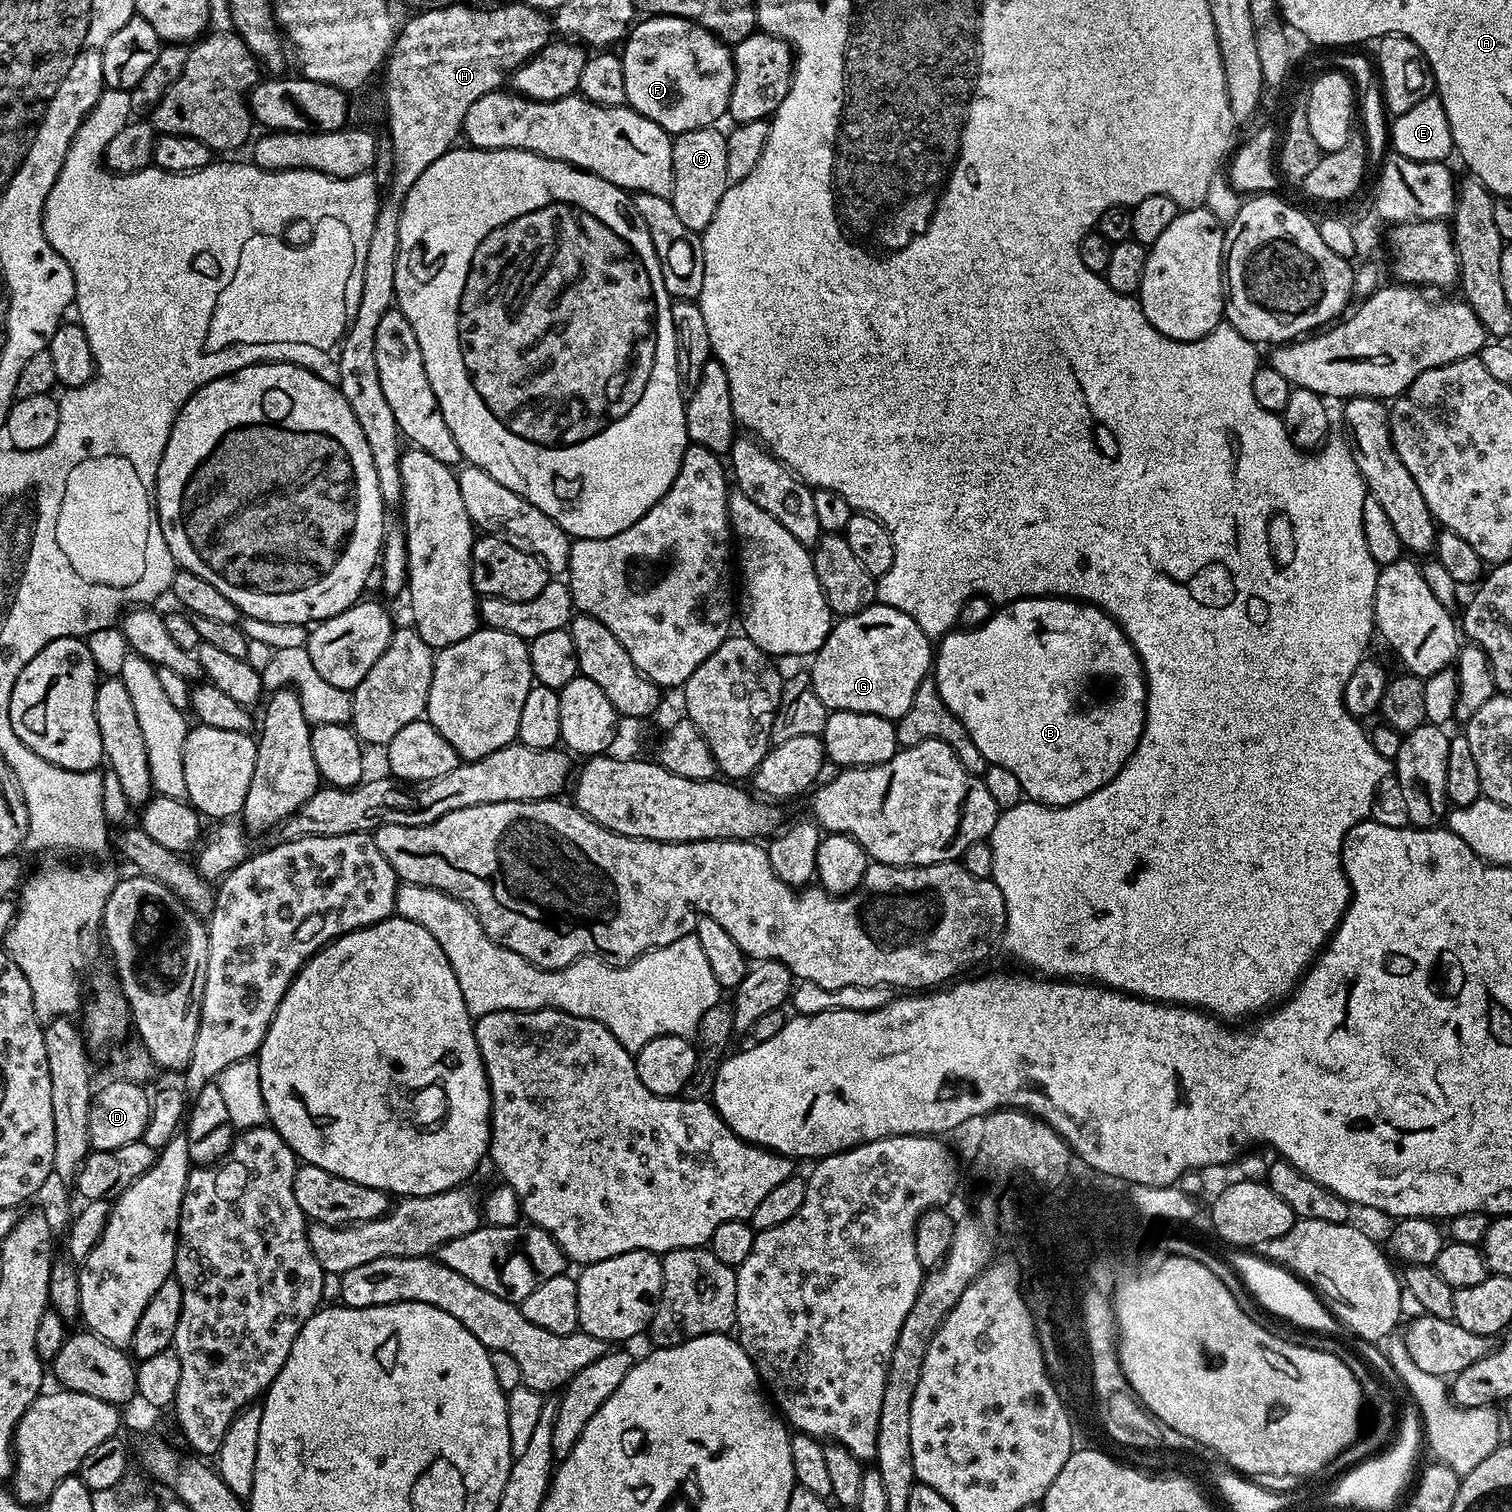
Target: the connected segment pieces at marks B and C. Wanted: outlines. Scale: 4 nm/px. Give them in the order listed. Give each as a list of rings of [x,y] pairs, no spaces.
[[[1029,596],[1022,600],[1013,600],[999,610],[980,628],[964,628],[964,636],[956,636],[955,631],[947,632],[939,641],[934,652],[934,679],[942,702],[966,726],[974,746],[982,750],[989,764],[1006,766],[1022,782],[1025,797],[1037,804],[1047,804],[1054,808],[1064,808],[1068,804],[1078,802],[1094,790],[1106,786],[1122,770],[1122,766],[1134,754],[1144,729],[1144,711],[1148,705],[1148,685],[1144,679],[1144,667],[1140,655],[1134,650],[1120,625],[1095,604],[1086,604],[1075,598],[1058,596]]]
[[[709,126],[679,133],[672,141],[672,195],[678,219],[690,230],[703,233],[710,226],[722,194],[730,183],[727,174],[727,135]]]

